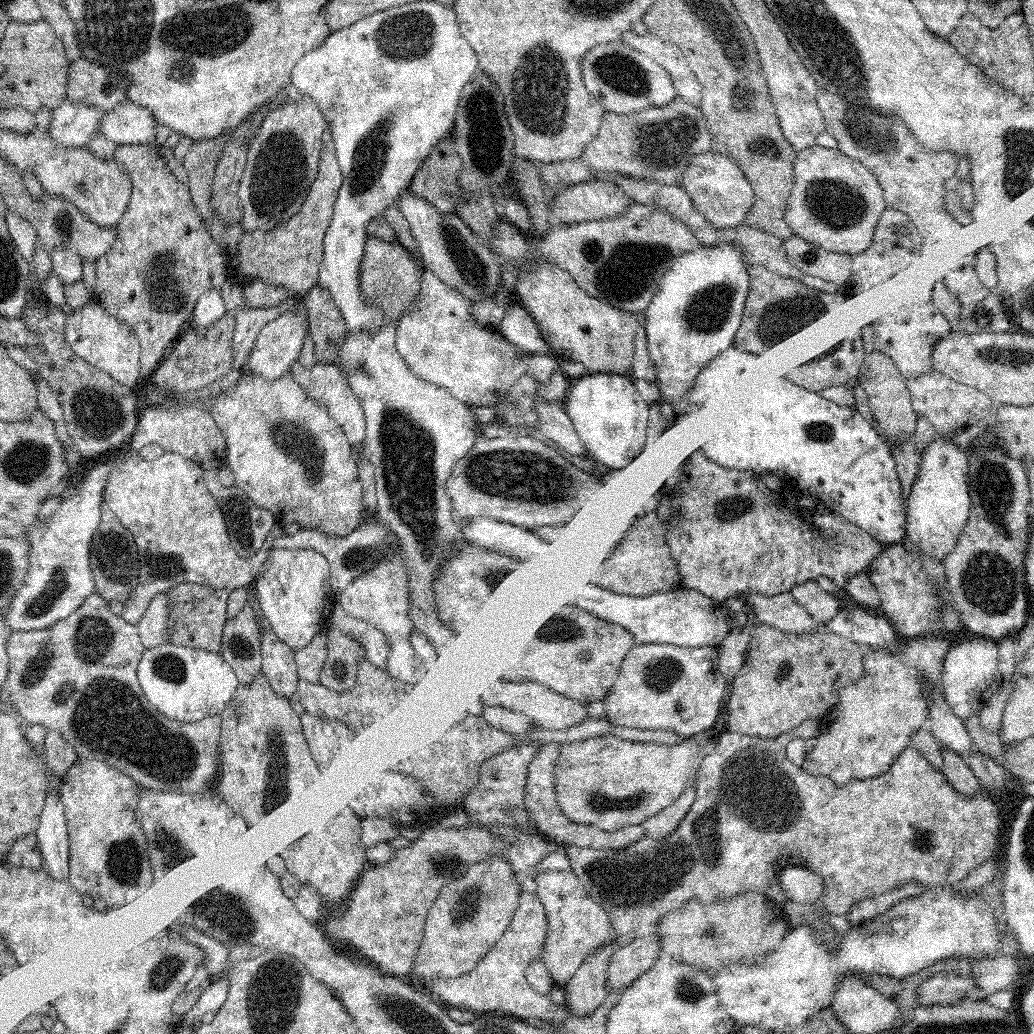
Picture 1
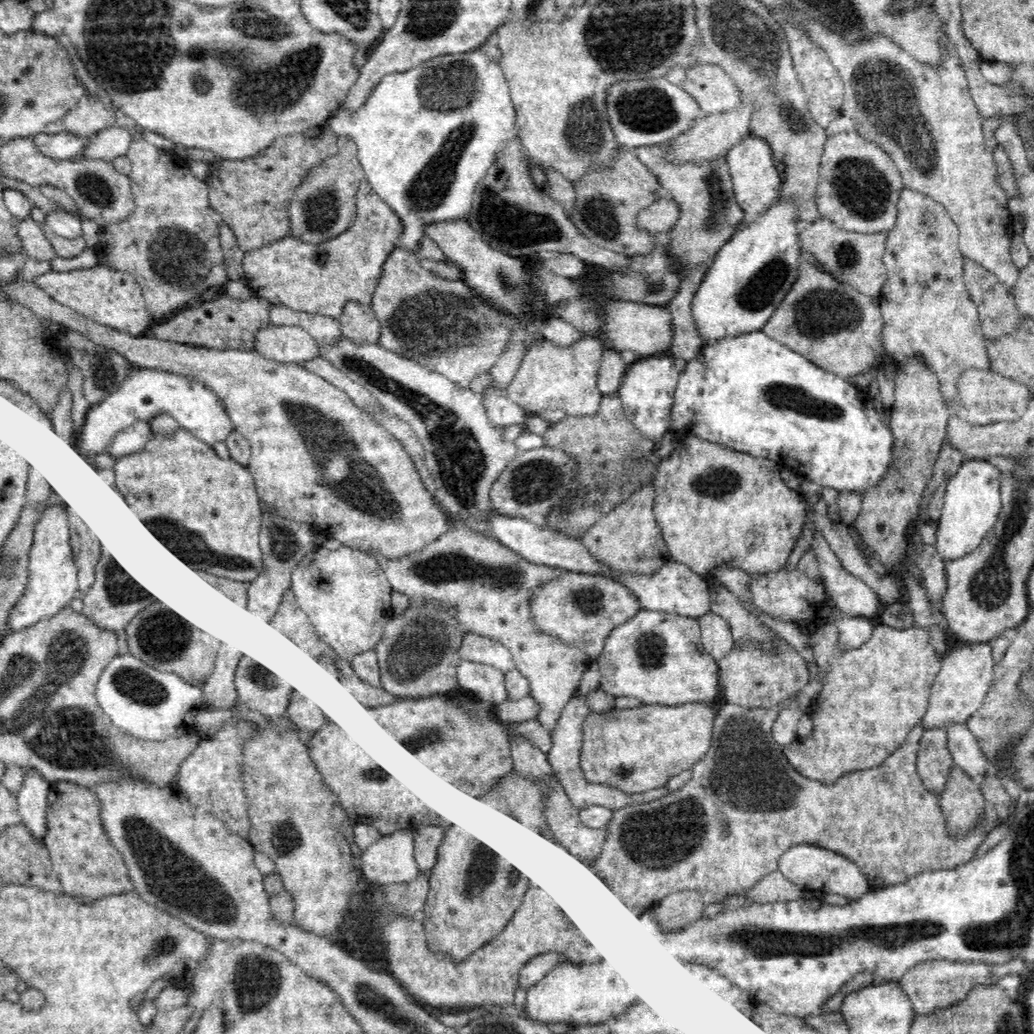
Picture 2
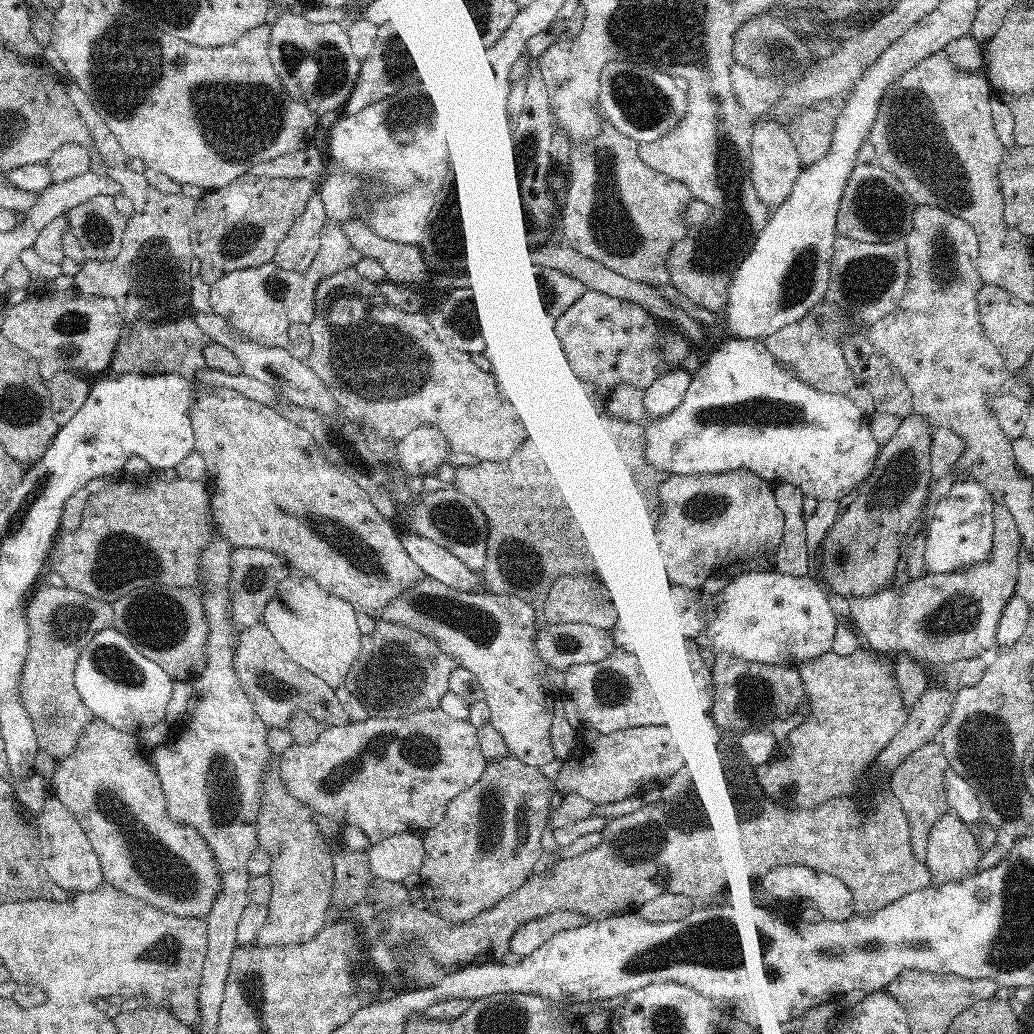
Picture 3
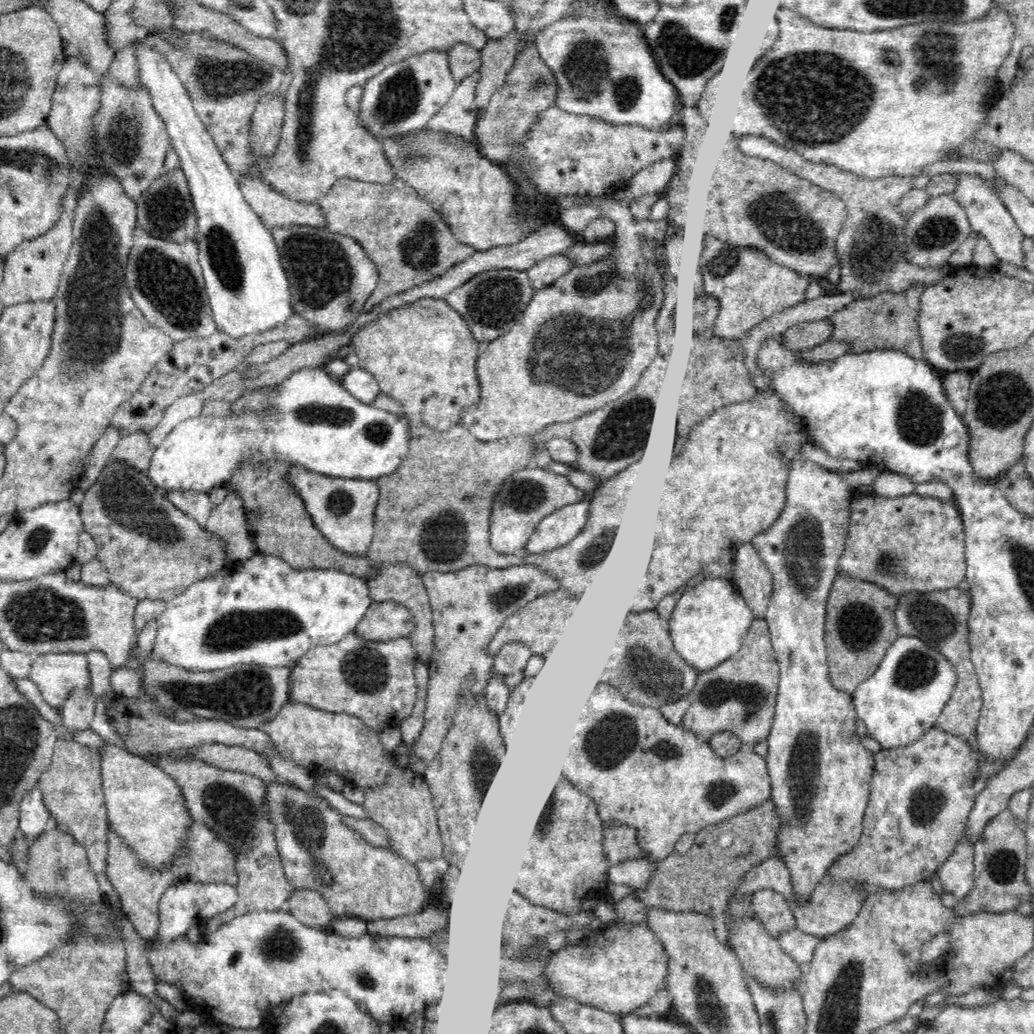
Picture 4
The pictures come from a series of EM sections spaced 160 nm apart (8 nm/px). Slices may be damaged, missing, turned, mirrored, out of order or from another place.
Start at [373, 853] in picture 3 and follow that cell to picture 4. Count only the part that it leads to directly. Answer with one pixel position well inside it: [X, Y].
[636, 874]

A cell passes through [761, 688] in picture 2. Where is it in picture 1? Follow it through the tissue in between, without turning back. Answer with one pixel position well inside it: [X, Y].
[784, 681]

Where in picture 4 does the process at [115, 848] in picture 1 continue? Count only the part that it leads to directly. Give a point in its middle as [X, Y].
[956, 875]

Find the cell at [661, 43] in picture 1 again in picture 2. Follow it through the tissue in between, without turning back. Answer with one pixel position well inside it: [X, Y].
[716, 94]

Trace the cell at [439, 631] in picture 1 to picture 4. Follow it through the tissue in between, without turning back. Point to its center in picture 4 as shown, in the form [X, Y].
[468, 607]

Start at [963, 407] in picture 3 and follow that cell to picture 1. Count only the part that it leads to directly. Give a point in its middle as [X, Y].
[897, 320]

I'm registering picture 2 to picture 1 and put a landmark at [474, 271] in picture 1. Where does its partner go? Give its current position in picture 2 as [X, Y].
[519, 300]

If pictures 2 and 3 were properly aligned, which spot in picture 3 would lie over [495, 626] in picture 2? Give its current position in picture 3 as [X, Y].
[461, 659]

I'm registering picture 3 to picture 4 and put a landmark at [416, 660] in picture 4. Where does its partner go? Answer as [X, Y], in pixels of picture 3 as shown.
[564, 685]

